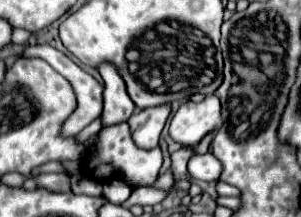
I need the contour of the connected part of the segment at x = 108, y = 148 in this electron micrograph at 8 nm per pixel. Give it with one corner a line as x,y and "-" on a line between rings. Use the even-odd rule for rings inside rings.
121,122
121,124
115,124
115,126
103,126
97,134
95,151
85,159
86,169
109,170
109,178
115,178
115,176
121,174
123,180
131,188
155,184
157,176
159,176
159,170
161,170
161,164
163,164
161,148
157,146
157,148
151,148
151,150
143,150
143,148
135,146
135,142
131,140
131,132
129,132
127,122
-
113,164
120,164
120,167
113,166
-
113,170
119,170
119,172
113,172

